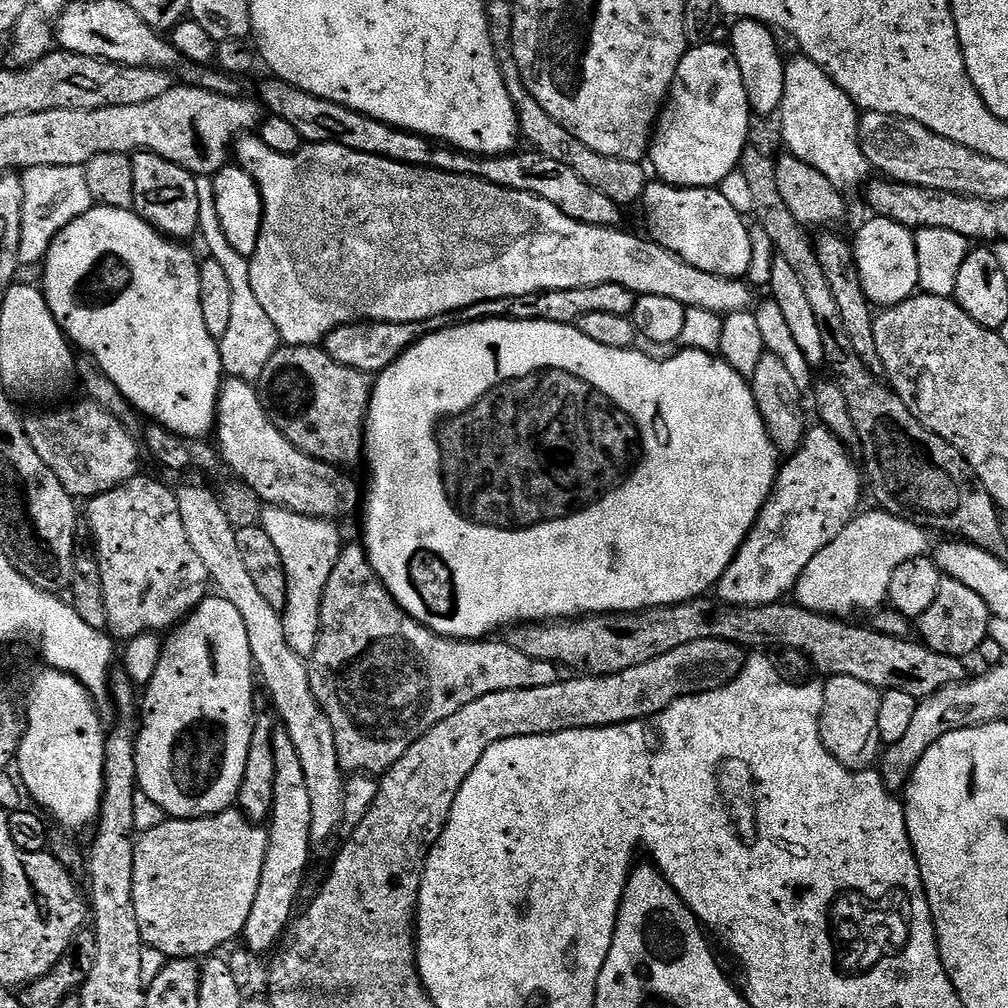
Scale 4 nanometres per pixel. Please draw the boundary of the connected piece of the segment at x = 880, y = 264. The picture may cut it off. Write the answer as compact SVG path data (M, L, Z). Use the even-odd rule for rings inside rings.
M873 215L856 232L854 255L858 274L868 299L881 309L892 308L917 295L920 287L918 278L918 254L913 229L902 226L890 218Z

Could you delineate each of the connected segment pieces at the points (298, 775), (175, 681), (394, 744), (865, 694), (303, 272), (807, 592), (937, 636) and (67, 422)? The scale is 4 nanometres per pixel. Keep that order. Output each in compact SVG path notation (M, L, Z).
M277 727L274 738L274 806L267 821L268 845L266 862L262 862L262 882L258 882L258 894L254 907L242 933L243 947L252 954L268 952L280 939L285 939L297 911L296 899L304 888L304 871L312 856L314 845L310 834L310 790L306 787L306 773L302 770L302 758L290 742L290 734Z
M209 594L204 597L204 601L197 606L191 612L191 614L179 625L180 628L172 637L167 637L164 640L164 649L162 650L162 658L158 662L158 670L154 670L154 678L152 681L146 685L145 694L142 696L142 716L144 712L144 728L139 729L136 738L136 782L139 791L145 792L154 802L161 807L165 817L174 820L200 820L204 816L217 816L219 812L227 812L237 803L238 797L240 795L240 787L242 786L242 774L246 774L246 754L250 754L250 734L252 733L252 726L254 723L254 711L252 712L252 676L254 680L254 665L252 663L252 655L250 654L250 638L246 638L246 626L242 623L242 614L238 614L237 608L234 606L234 602L226 602L226 598L219 594Z
M356 542L356 544L345 543L340 549L340 557L334 570L330 570L330 582L326 582L326 590L322 594L320 637L318 638L318 646L313 650L308 660L308 673L316 701L319 702L320 707L324 709L324 713L332 723L334 742L338 750L338 762L341 769L348 774L383 774L387 772L389 768L394 766L394 762L398 762L398 758L402 758L402 754L406 754L406 750L410 750L410 746L414 746L414 742L418 742L418 738L422 738L422 734L426 734L434 726L438 726L438 722L450 718L450 714L458 714L458 710L462 710L462 706L470 706L470 702L474 702L478 698L486 698L486 694L494 694L498 690L534 690L538 686L554 686L554 682L558 682L562 678L562 669L559 664L542 662L538 658L526 658L526 654L514 650L514 646L510 646L506 642L500 641L499 644L496 638L451 640L449 636L439 636L437 632L423 628L419 622L402 611L396 599L386 590L386 586L378 578L374 566L370 562L367 550L360 542Z
M833 676L824 684L824 704L820 707L820 737L829 756L838 758L850 772L863 772L877 763L882 752L878 734L878 706L881 693L858 678Z
M245 134L234 145L234 160L246 174L258 182L262 194L264 217L262 218L262 234L258 238L258 250L249 259L250 287L258 298L262 310L270 317L270 322L278 330L281 341L293 348L310 348L323 345L328 335L335 328L347 324L358 324L361 320L377 320L378 322L422 322L423 320L439 321L440 316L458 314L466 306L481 304L487 300L506 300L517 296L533 296L535 292L565 292L575 288L597 288L603 284L617 284L626 290L635 292L637 296L662 294L662 298L674 298L674 302L682 302L684 308L701 308L717 314L732 312L747 312L753 307L752 292L743 279L718 274L706 274L681 256L674 255L661 244L643 235L631 236L620 228L599 228L589 224L580 224L574 218L566 218L558 206L550 206L542 198L529 192L510 190L502 186L494 186L490 182L478 179L477 176L462 174L446 174L433 168L415 168L402 162L387 160L374 154L362 154L358 150L346 150L346 146L337 144L305 143L300 151L293 156L278 154L278 150L270 150L259 135Z
M883 510L875 511L861 511L826 550L814 554L810 566L802 570L802 578L796 583L795 603L823 616L852 618L855 612L875 613L887 601L890 574L894 574L902 562L910 562L910 558L929 551L929 533L910 520Z
M941 579L938 586L938 598L934 598L934 603L926 609L926 614L922 614L915 621L914 628L919 639L930 650L938 654L950 654L968 658L971 652L976 652L983 646L984 640L989 639L988 628L993 622L992 611L982 602L970 586L962 586L962 582Z
M85 402L73 408L60 408L57 412L27 417L24 429L32 439L34 450L38 450L38 458L54 470L62 486L74 498L101 496L103 492L137 479L141 445L136 445L128 426L100 405Z

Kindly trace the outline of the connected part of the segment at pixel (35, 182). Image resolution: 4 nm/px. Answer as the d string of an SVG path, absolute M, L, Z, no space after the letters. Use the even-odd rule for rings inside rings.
M38 166L23 173L22 238L20 239L21 265L39 265L48 255L50 246L74 218L82 218L94 206L86 183L83 166Z

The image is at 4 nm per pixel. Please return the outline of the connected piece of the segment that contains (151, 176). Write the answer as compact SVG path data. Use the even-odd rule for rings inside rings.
M153 152L131 153L134 166L134 202L132 208L163 236L177 242L188 242L200 231L198 186L192 173Z

